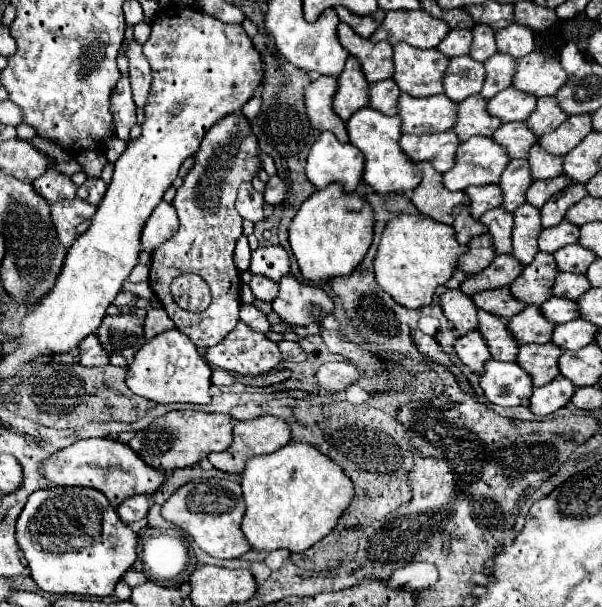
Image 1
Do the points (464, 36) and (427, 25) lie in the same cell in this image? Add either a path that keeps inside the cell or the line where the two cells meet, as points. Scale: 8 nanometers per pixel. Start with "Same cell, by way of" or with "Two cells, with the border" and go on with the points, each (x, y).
Two cells, with the border (436, 48), (441, 43), (441, 40), (443, 40), (443, 38), (445, 38), (445, 36), (450, 32), (450, 29)

